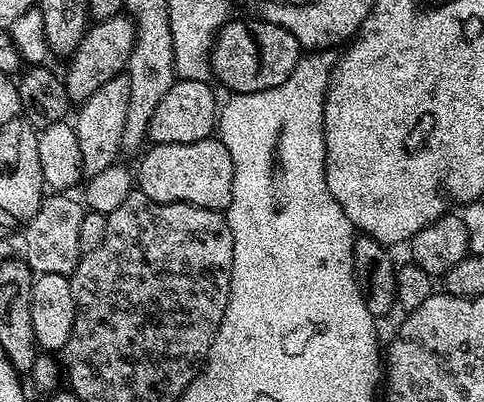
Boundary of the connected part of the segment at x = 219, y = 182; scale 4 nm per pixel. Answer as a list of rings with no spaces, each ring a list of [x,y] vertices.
[[[211,137],[188,145],[153,144],[138,163],[137,190],[157,203],[191,203],[204,209],[225,212],[232,201],[234,166],[221,139]]]

